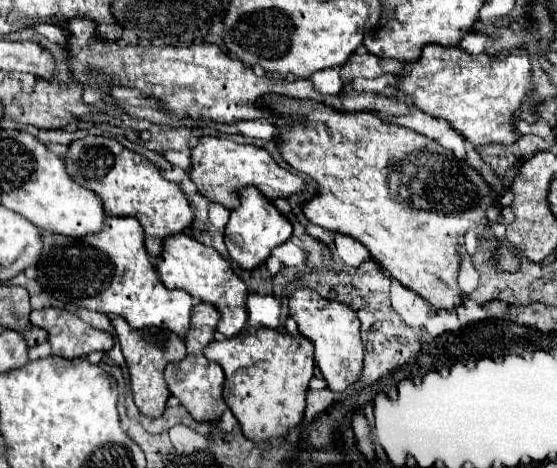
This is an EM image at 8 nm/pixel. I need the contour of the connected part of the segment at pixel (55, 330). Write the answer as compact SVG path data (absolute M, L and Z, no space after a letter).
M46 307L30 313L30 321L48 331L52 353L66 359L88 355L90 351L110 351L114 339L110 333L100 331L66 309Z

